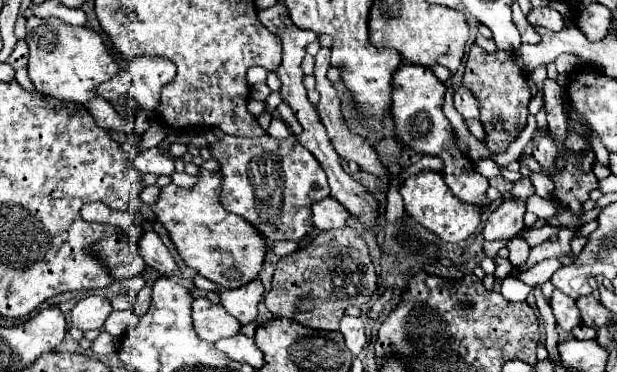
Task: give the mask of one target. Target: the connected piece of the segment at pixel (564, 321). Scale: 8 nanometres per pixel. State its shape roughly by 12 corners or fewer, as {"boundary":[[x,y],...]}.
{"boundary":[[561,290],[551,296],[557,324],[571,332],[581,324],[575,300]]}

